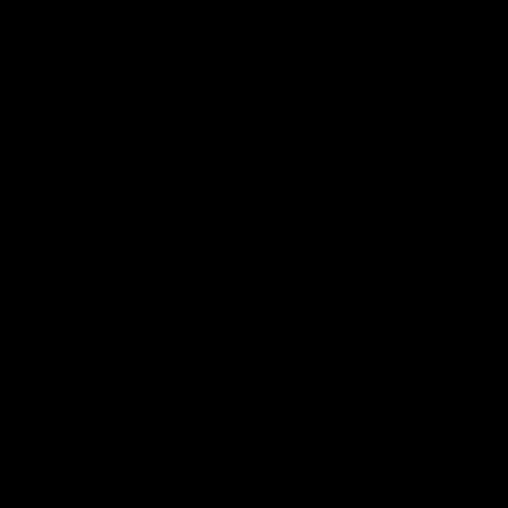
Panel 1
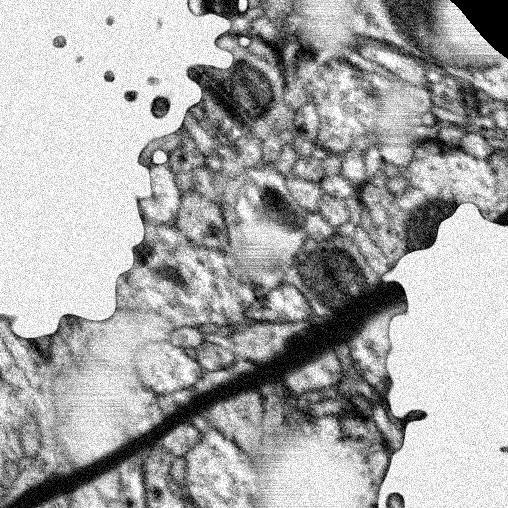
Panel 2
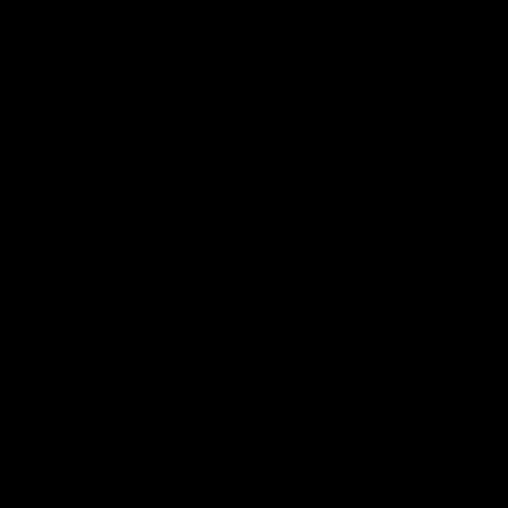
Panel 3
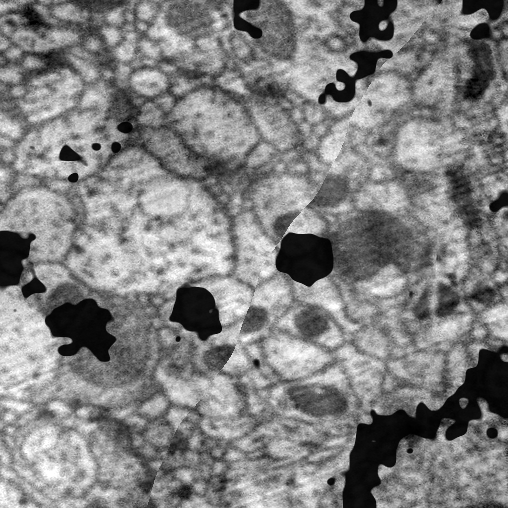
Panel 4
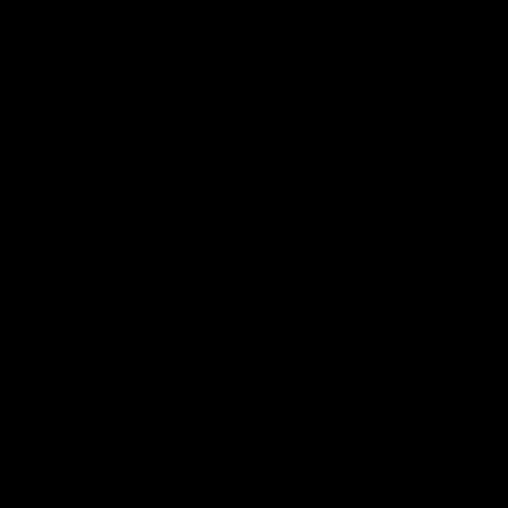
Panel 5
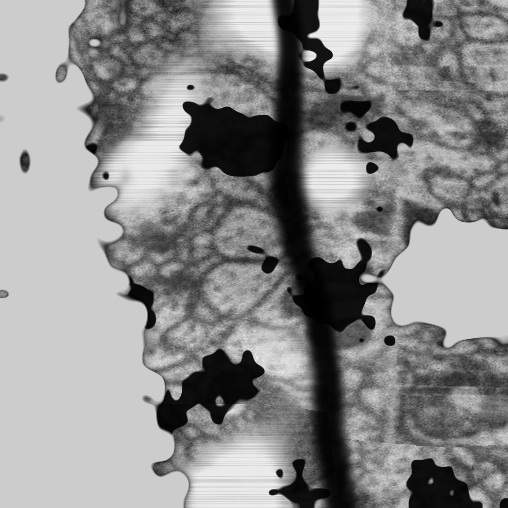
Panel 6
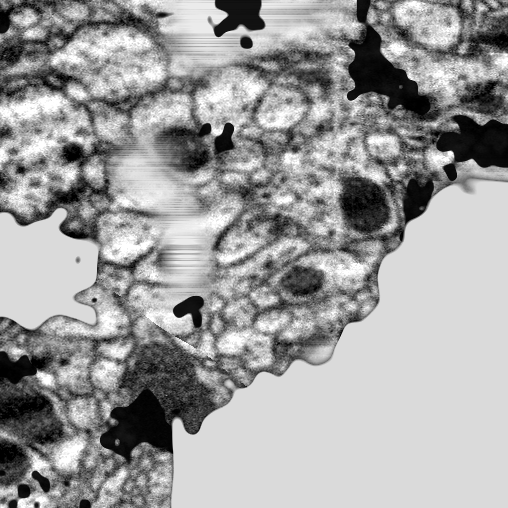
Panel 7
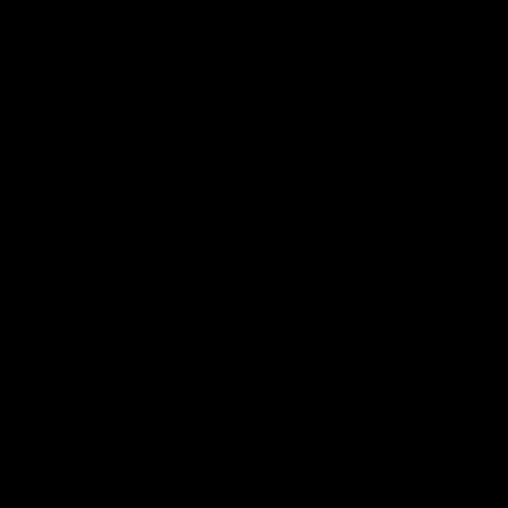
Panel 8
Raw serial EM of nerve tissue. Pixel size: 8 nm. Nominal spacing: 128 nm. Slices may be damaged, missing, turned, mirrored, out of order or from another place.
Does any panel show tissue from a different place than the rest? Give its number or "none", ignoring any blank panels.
none

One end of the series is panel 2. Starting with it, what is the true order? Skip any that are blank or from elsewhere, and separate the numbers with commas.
2, 6, 7, 4

